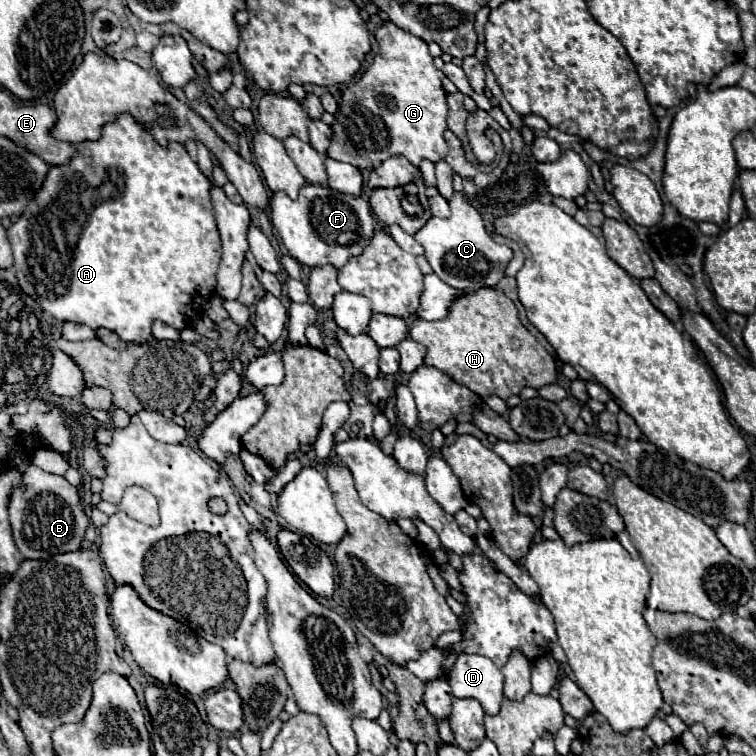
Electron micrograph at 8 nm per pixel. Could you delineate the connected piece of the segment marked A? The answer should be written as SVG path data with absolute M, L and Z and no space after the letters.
M119 114L113 122L105 124L99 140L85 140L85 142L75 144L73 148L75 148L75 154L67 164L49 166L49 174L45 176L43 186L29 200L25 212L7 230L7 238L11 242L13 258L15 258L15 274L17 274L21 290L25 294L29 294L33 300L37 300L41 304L41 308L47 310L53 318L57 318L61 322L67 322L67 320L81 322L93 330L103 326L103 328L117 332L121 336L121 340L125 340L125 342L135 342L135 344L147 342L151 336L153 320L161 320L179 332L189 328L191 320L201 314L203 306L207 304L207 300L213 296L213 292L217 288L217 270L219 270L219 262L223 256L221 238L219 238L219 232L215 226L213 206L209 200L211 184L209 184L207 176L199 170L199 166L187 154L183 144L169 142L167 146L161 146L155 140L153 132L143 122L137 122L131 114Z

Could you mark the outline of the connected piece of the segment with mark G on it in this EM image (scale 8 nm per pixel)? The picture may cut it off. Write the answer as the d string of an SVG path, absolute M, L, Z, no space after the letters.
M385 22L377 32L375 38L379 42L379 54L375 56L369 70L363 74L363 78L349 88L345 88L341 96L341 104L335 112L335 124L333 128L333 140L327 156L349 162L361 170L371 170L383 160L391 156L405 156L413 166L419 166L423 160L431 160L437 164L445 152L447 144L443 140L443 132L447 130L445 118L447 118L447 100L445 90L441 86L443 72L433 66L433 58L427 50L427 44L413 34L401 30L393 22Z

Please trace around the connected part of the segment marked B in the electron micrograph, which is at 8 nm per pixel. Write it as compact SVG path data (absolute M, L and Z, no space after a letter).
M33 464L23 472L21 484L11 490L9 518L15 546L23 558L31 560L45 560L61 552L79 550L83 534L89 526L89 518L79 504L79 490L63 476L49 474Z

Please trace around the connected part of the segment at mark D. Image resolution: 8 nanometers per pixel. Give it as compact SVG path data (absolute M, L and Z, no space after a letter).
M461 654L447 674L455 698L475 698L487 716L495 716L503 702L503 674L485 656Z

